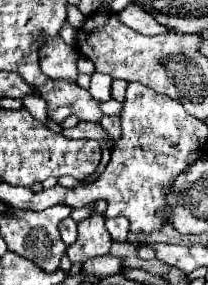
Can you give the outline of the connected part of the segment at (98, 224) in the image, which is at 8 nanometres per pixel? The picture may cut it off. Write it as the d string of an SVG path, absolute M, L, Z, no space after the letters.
M95 213L93 217L79 223L79 237L71 247L67 247L67 257L71 263L85 263L93 257L107 255L111 245L113 241L105 229L105 217Z

